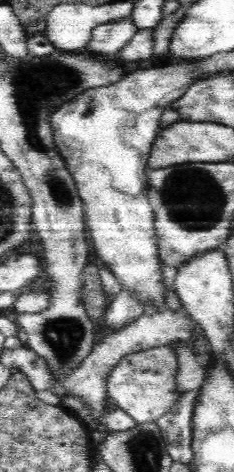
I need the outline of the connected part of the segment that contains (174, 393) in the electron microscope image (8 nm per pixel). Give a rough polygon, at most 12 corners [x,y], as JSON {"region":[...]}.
{"region":[[170,345],[127,353],[106,378],[108,400],[139,425],[182,395]]}

